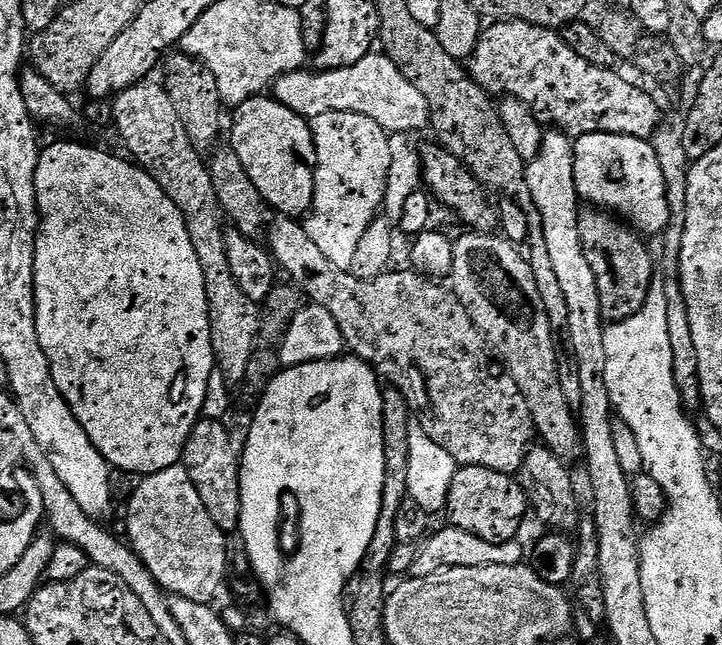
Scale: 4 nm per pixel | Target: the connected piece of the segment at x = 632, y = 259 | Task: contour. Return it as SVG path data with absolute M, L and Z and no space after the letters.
M595 206L581 207L578 214L578 234L582 238L582 250L586 254L586 262L590 262L590 270L594 270L594 282L598 282L598 298L605 321L625 320L638 314L638 310L642 310L642 306L654 286L652 256L648 253L647 246L644 245L645 237L613 213Z

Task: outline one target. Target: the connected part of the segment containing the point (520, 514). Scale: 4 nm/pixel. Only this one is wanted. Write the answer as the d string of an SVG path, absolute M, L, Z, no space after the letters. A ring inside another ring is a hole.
M460 466L454 474L454 482L450 482L450 494L446 509L447 523L458 530L466 530L466 534L478 534L485 542L510 542L521 534L520 527L524 524L524 515L529 515L530 505L528 493L520 485L515 475L490 470L486 466Z

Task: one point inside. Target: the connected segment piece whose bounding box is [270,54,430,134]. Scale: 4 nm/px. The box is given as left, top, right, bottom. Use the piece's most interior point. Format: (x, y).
(375, 88)

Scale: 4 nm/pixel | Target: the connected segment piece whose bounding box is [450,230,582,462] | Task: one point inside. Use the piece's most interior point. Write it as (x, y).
(491, 276)

